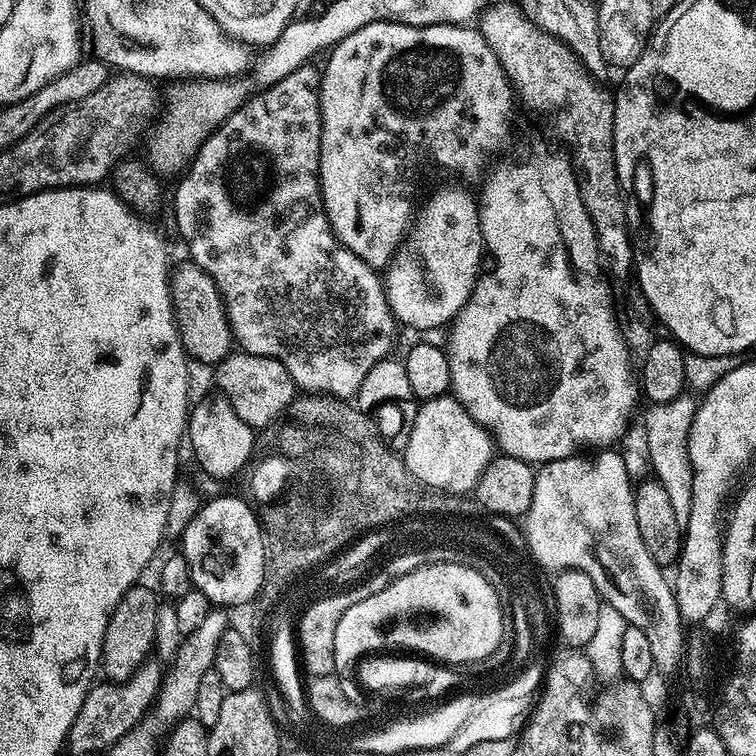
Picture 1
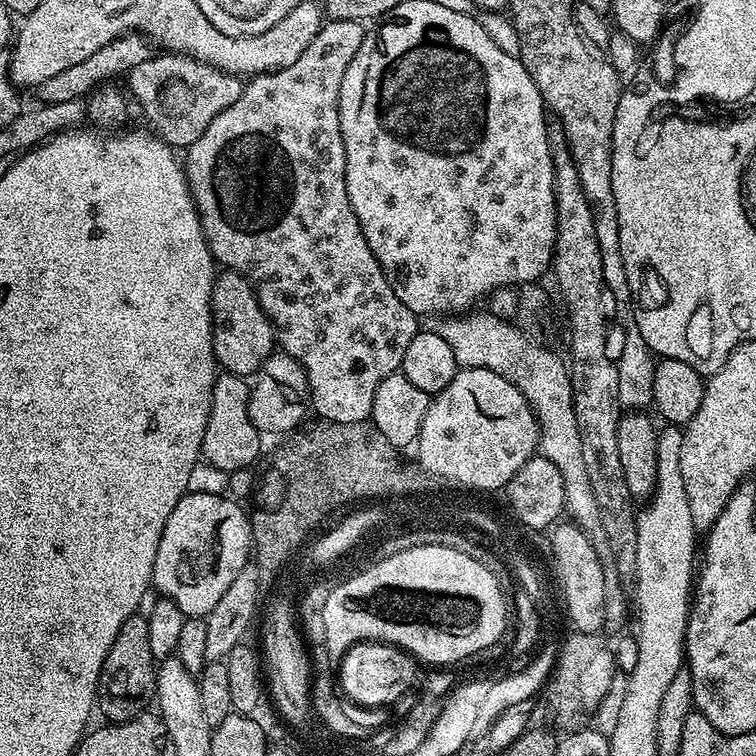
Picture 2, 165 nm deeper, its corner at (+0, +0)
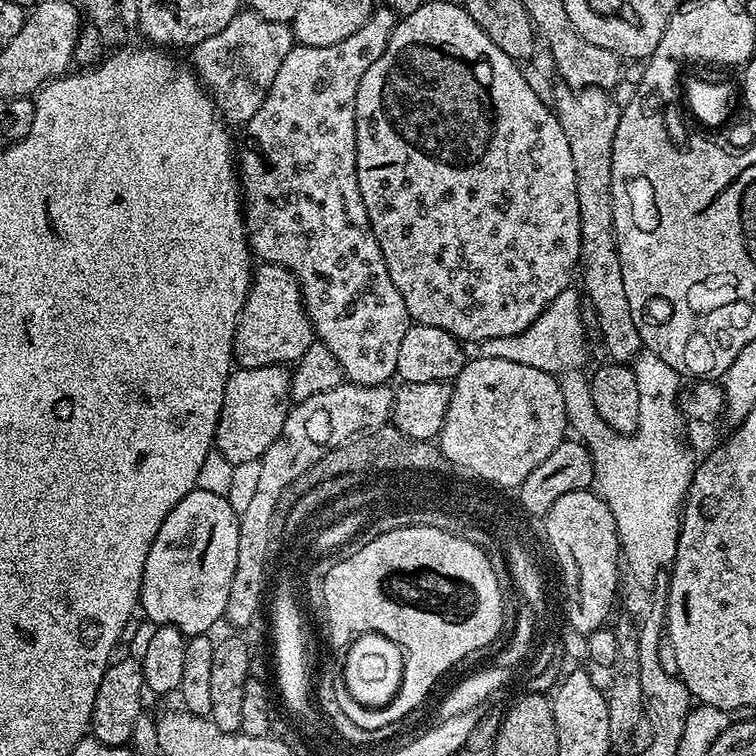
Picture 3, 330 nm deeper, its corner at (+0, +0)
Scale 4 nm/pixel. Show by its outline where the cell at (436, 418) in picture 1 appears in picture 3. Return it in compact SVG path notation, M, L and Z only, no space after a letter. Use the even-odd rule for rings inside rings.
M477 355L475 359L469 359L465 363L464 369L456 375L455 381L452 384L452 397L450 398L450 406L446 410L444 425L438 437L438 447L440 453L457 470L461 466L467 465L469 468L472 468L472 471L480 472L482 476L488 477L489 480L497 480L503 484L516 484L522 476L530 474L530 470L534 470L534 466L538 466L538 462L543 462L550 455L550 450L554 450L554 446L558 446L566 438L566 433L569 431L568 415L566 414L566 405L562 403L560 382L551 372L543 372L540 369L534 369L533 366L524 366L519 362L510 362L505 360L505 358Z

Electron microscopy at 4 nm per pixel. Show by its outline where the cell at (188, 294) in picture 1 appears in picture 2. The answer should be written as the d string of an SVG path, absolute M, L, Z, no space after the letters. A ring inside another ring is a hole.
M224 270L212 287L212 341L216 363L235 376L251 377L278 344L278 333L272 319L260 308L252 283L240 272Z

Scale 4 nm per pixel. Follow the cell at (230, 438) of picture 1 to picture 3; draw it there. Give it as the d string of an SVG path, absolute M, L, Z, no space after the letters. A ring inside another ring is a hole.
M271 364L270 366L254 366L253 368L237 367L226 382L226 394L222 398L222 410L216 427L215 451L224 455L230 463L237 465L249 462L250 459L259 460L264 451L282 430L290 409L290 382L292 381L289 369L283 364Z

